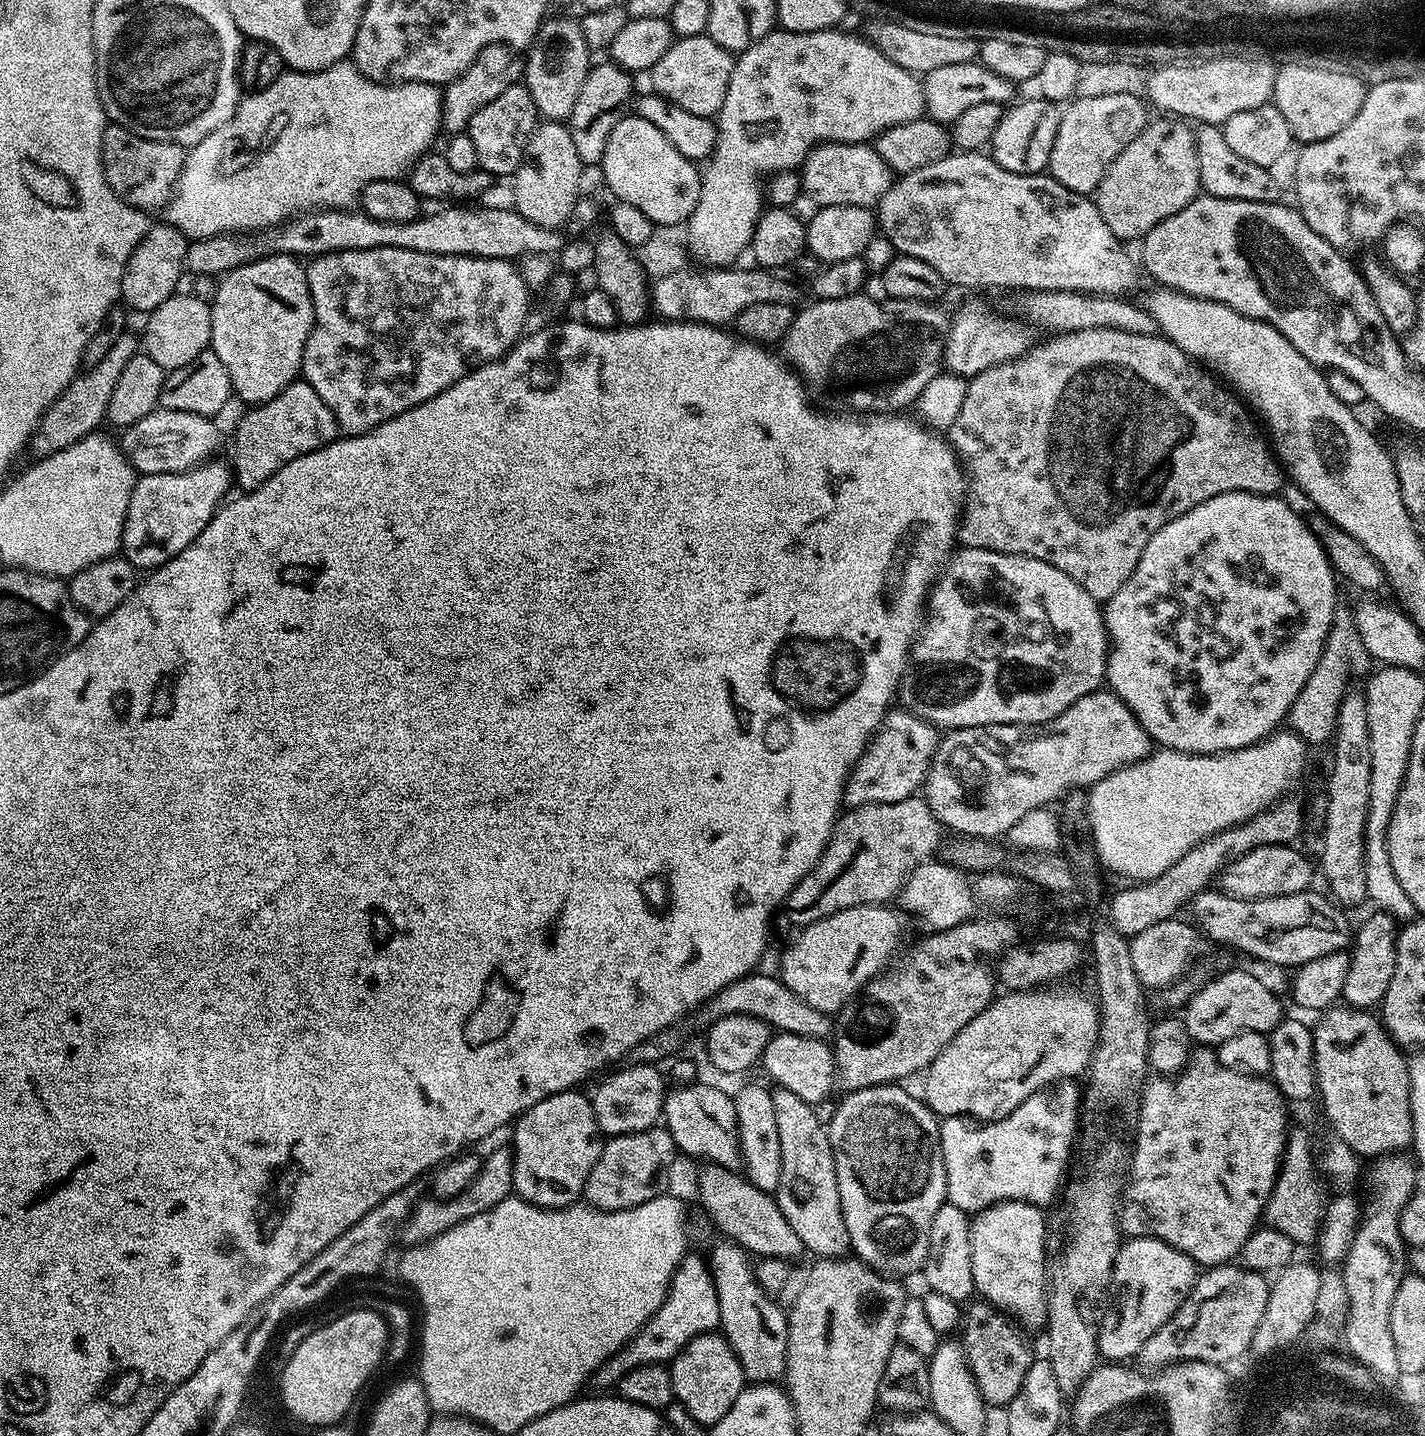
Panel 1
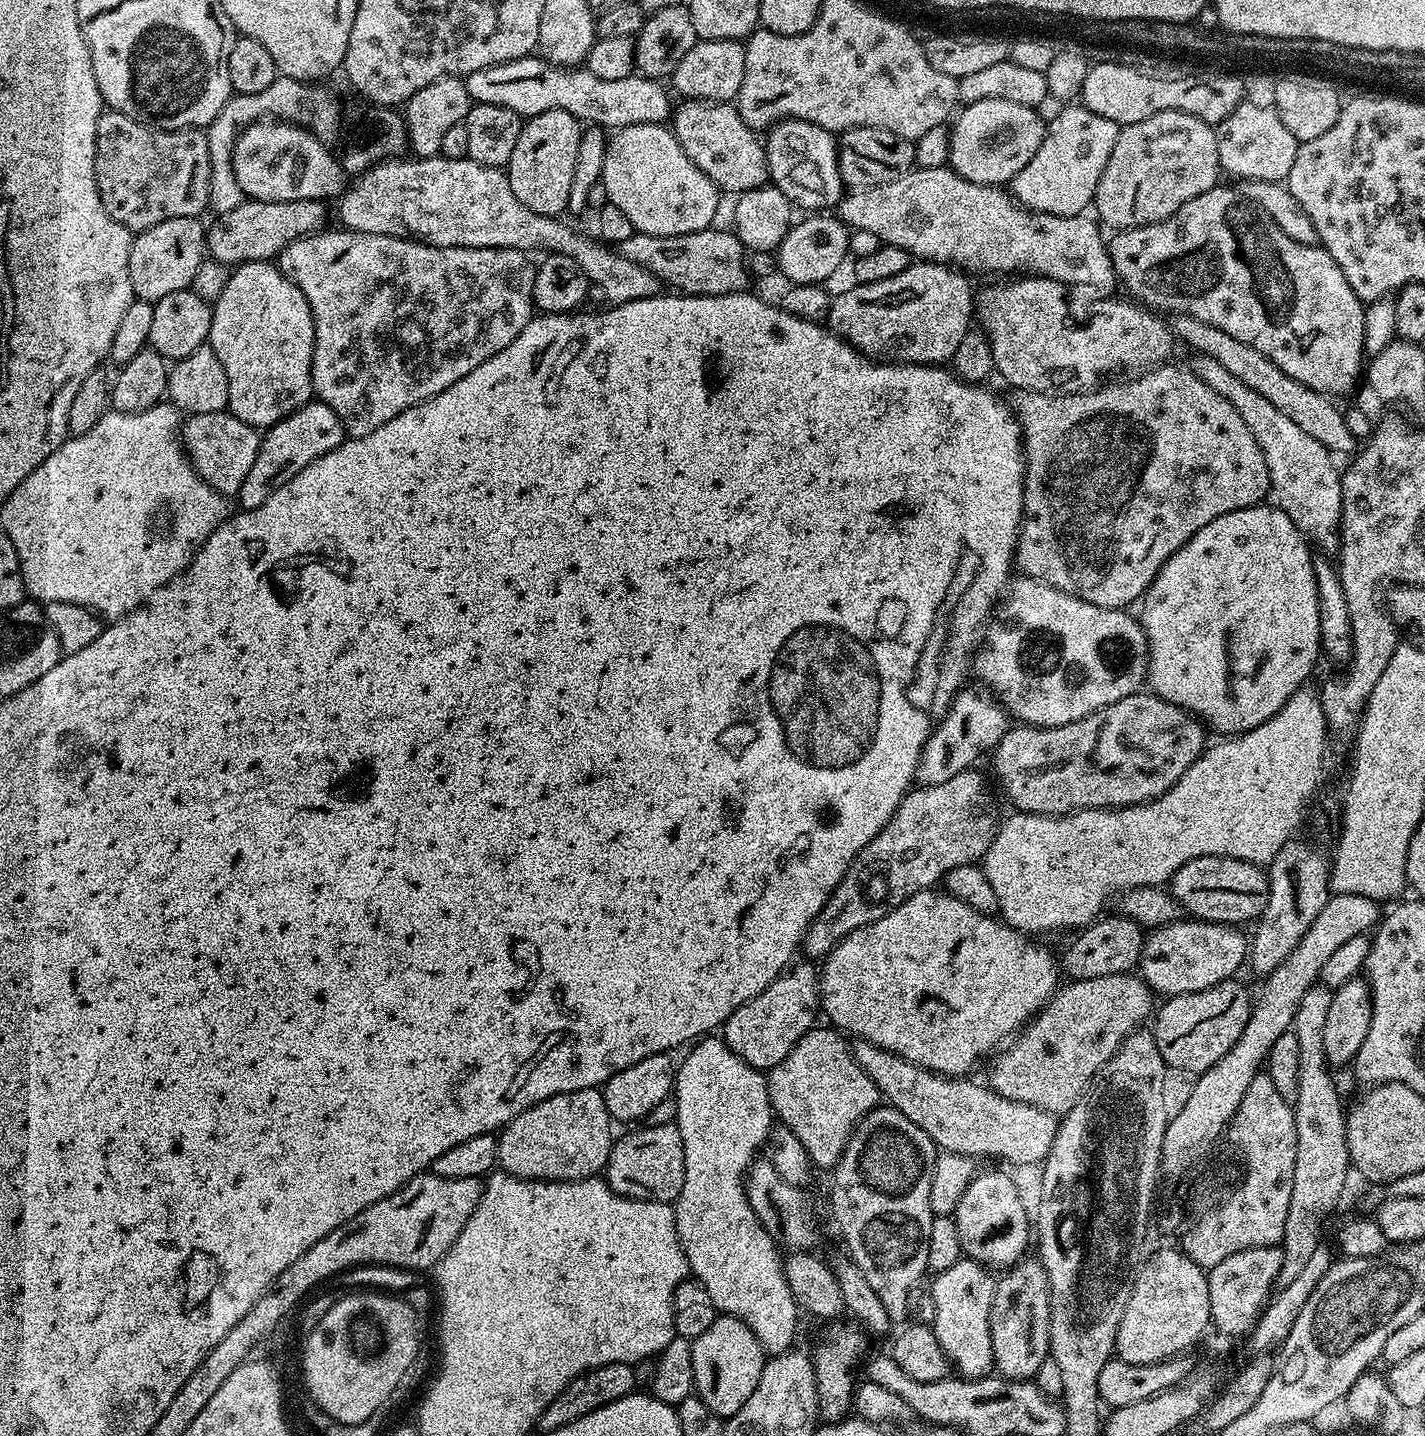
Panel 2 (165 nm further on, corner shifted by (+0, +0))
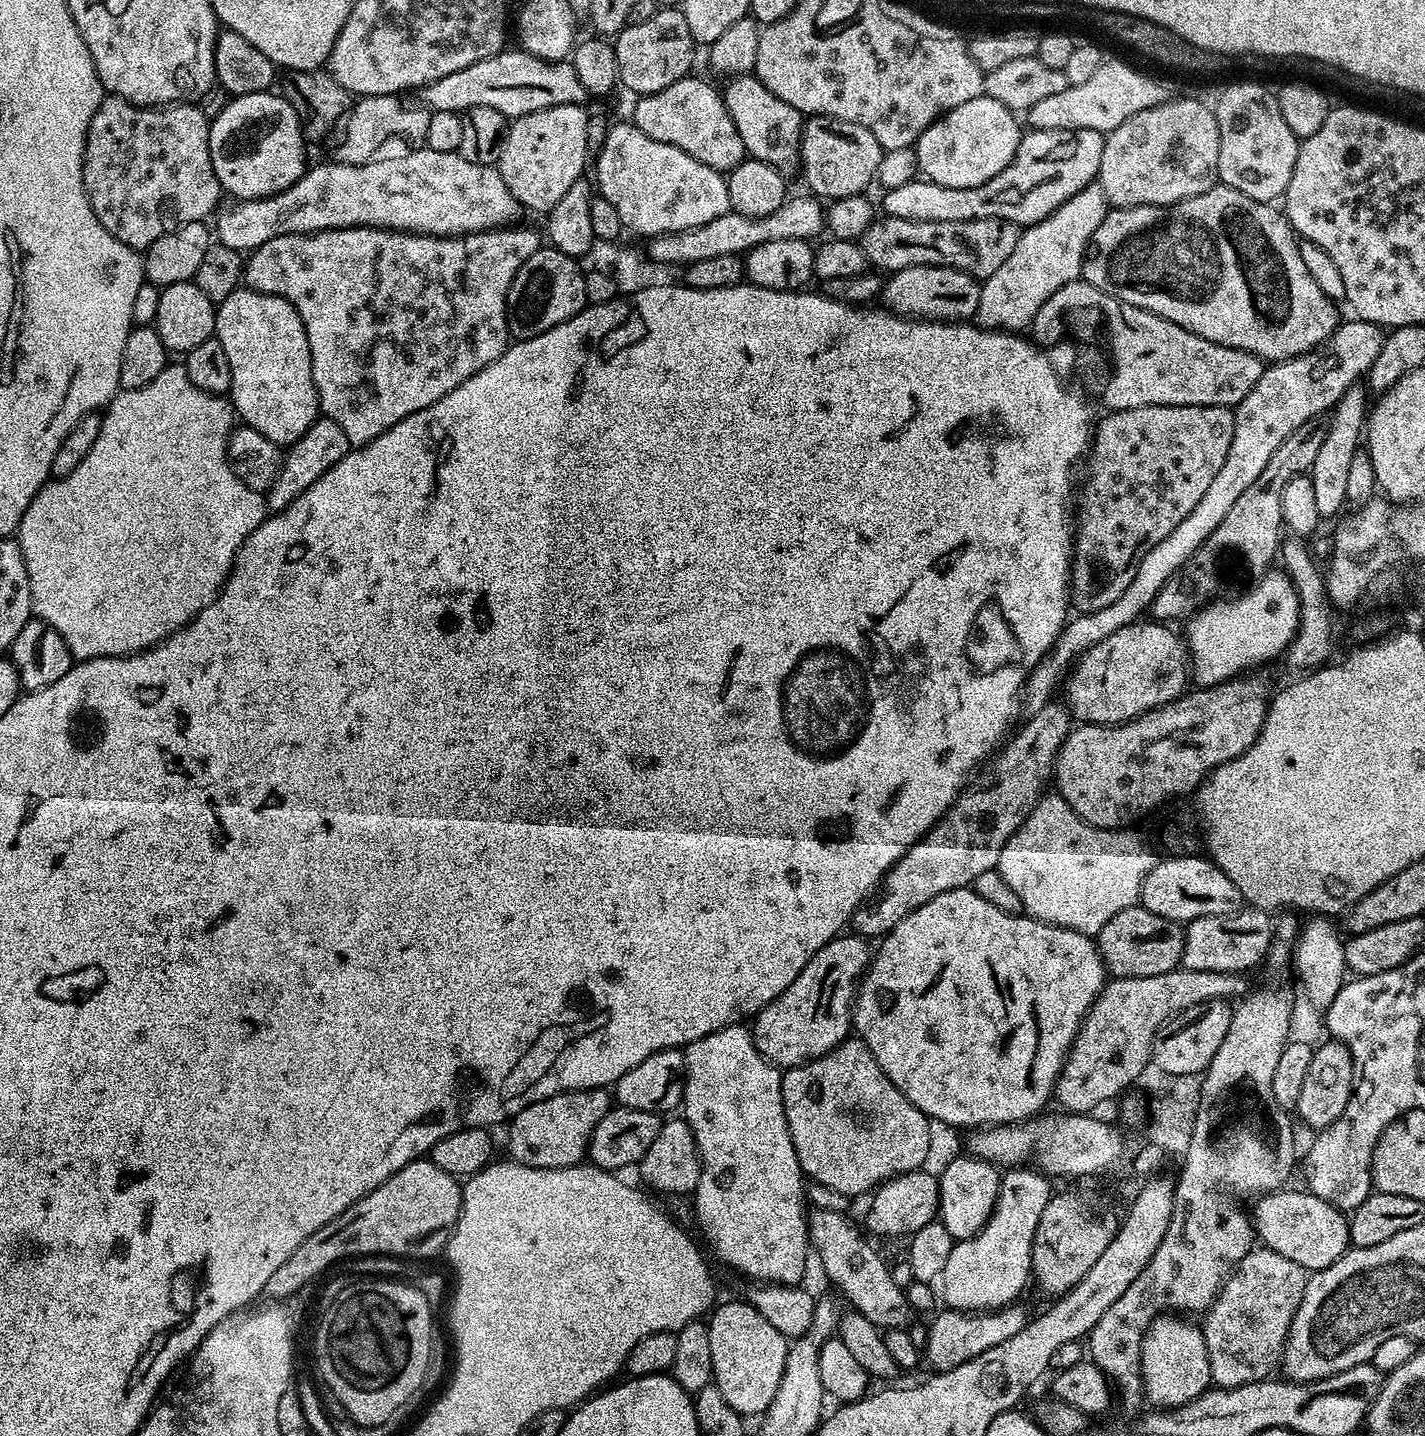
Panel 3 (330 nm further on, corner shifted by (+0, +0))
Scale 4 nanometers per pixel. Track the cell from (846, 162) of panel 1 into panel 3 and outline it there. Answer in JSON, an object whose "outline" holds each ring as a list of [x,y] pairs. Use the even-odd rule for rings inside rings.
{"outline":[[[755,74],[734,76],[725,84],[728,85],[722,88],[724,105],[730,110],[730,118],[734,118],[734,126],[738,126],[745,153],[753,160],[774,166],[785,178],[797,175],[800,172],[800,135],[804,129],[802,113],[794,110],[794,106],[786,106],[782,98],[774,98]]]}

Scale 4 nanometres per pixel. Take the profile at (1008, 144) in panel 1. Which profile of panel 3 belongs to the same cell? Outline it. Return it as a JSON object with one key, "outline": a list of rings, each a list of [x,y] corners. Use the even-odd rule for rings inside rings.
{"outline":[[[982,95],[945,113],[927,128],[914,145],[918,170],[925,179],[951,189],[972,189],[984,185],[1010,164],[1023,136],[1017,115],[998,102]]]}

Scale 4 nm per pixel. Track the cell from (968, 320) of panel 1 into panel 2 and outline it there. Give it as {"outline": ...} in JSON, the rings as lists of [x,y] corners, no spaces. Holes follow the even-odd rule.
{"outline":[[[1028,274],[1013,280],[1013,284],[979,289],[974,300],[974,316],[990,342],[995,375],[1013,384],[1013,389],[1083,392],[1095,389],[1111,372],[1132,374],[1173,359],[1171,327],[1139,303],[1108,300],[1112,298],[1087,300],[1087,295],[1073,285],[1045,276]]]}

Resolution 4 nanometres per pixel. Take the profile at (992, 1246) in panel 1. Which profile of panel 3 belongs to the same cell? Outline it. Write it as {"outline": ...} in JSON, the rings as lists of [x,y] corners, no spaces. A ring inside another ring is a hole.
{"outline":[[[971,1154],[956,1156],[941,1172],[938,1172],[940,1181],[940,1207],[938,1219],[950,1230],[953,1241],[968,1240],[976,1236],[984,1228],[984,1223],[992,1216],[996,1199],[1000,1194],[1002,1172],[997,1165]]]}

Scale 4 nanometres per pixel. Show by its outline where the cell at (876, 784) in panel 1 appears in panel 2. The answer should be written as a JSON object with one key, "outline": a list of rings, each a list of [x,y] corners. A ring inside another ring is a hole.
{"outline":[[[968,686],[957,692],[948,713],[933,727],[920,750],[920,765],[916,768],[916,780],[921,785],[938,786],[938,782],[947,782],[954,778],[954,774],[969,771],[983,752],[991,753],[996,743],[1007,734],[1010,727],[1007,710],[991,691],[980,691],[984,692],[975,692]]]}

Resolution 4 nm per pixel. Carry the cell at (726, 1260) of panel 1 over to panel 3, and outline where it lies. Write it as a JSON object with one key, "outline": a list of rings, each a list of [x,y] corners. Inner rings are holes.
{"outline":[[[733,1022],[727,1028],[720,1028],[717,1032],[706,1034],[694,1043],[683,1049],[684,1065],[688,1075],[684,1078],[684,1099],[682,1101],[682,1116],[687,1120],[690,1130],[696,1139],[700,1151],[700,1177],[694,1193],[696,1199],[696,1220],[700,1223],[700,1232],[704,1235],[706,1243],[712,1247],[712,1252],[724,1264],[729,1264],[736,1272],[741,1272],[752,1282],[765,1284],[799,1285],[808,1268],[808,1252],[810,1241],[808,1238],[808,1212],[806,1211],[806,1177],[800,1163],[798,1154],[794,1150],[794,1142],[790,1138],[790,1130],[786,1122],[786,1110],[782,1102],[782,1075],[777,1065],[769,1062],[761,1052],[756,1049],[752,1041],[752,1033],[743,1023]]]}

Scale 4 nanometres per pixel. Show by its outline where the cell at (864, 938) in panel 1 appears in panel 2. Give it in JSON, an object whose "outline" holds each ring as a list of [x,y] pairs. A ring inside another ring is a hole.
{"outline":[[[946,890],[919,892],[911,896],[906,902],[902,902],[902,906],[890,910],[882,918],[878,918],[874,922],[854,930],[849,936],[841,938],[839,944],[835,944],[831,952],[823,957],[822,967],[818,972],[820,978],[820,1006],[823,1015],[828,1015],[827,1023],[829,1025],[835,1026],[845,1033],[853,1032],[853,1037],[868,1040],[874,1046],[896,1052],[902,1058],[906,1058],[920,1068],[928,1068],[932,1072],[939,1072],[942,1076],[967,1077],[971,1073],[968,1071],[983,1056],[985,1058],[991,1057],[1005,1041],[1015,1037],[1058,991],[1062,968],[1057,957],[1055,960],[1046,949],[1039,948],[1032,940],[1035,939],[1031,935],[1012,928],[996,916],[987,916],[978,910],[974,910],[974,906],[954,898]]]}

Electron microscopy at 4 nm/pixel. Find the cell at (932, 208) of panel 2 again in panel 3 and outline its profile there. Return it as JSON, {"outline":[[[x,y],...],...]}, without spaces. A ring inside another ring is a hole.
{"outline":[[[803,195],[796,196],[793,200],[792,197],[785,199],[784,204],[774,210],[774,214],[766,214],[762,218],[750,218],[746,214],[730,210],[722,214],[722,218],[714,218],[714,222],[706,222],[706,226],[694,226],[690,230],[651,237],[647,241],[646,255],[654,263],[687,266],[702,262],[702,258],[714,258],[717,254],[744,256],[754,246],[762,246],[762,242],[778,242],[778,238],[815,241],[815,236],[820,231],[825,231],[826,208],[817,197]]]}

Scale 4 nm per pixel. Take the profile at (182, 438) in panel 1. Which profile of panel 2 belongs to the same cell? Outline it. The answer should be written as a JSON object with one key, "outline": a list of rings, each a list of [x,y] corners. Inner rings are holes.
{"outline":[[[215,412],[214,414],[189,415],[182,424],[184,450],[188,453],[194,470],[214,490],[218,490],[226,498],[237,495],[246,482],[246,474],[254,470],[254,458],[258,458],[261,433],[242,422],[231,412]]]}

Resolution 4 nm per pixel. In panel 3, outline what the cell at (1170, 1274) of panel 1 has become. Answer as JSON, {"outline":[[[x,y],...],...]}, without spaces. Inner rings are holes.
{"outline":[[[1176,1314],[1157,1316],[1152,1325],[1144,1332],[1144,1341],[1140,1347],[1140,1379],[1142,1392],[1149,1405],[1156,1408],[1177,1408],[1207,1392],[1212,1384],[1210,1358],[1206,1354],[1206,1342],[1203,1331],[1191,1324],[1191,1319]]]}

